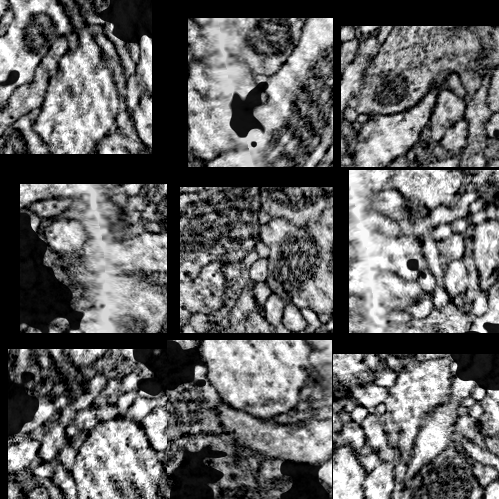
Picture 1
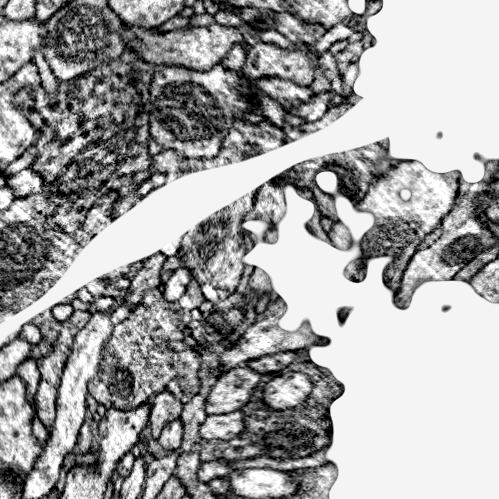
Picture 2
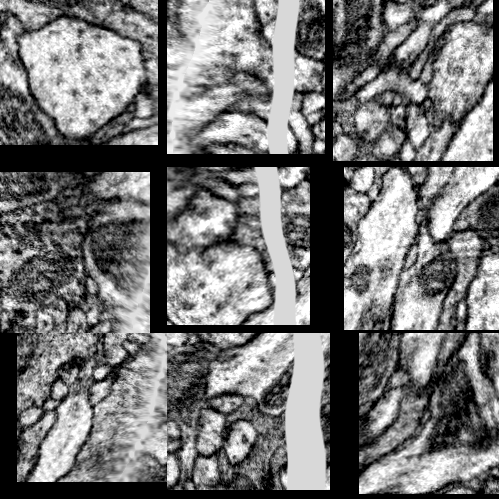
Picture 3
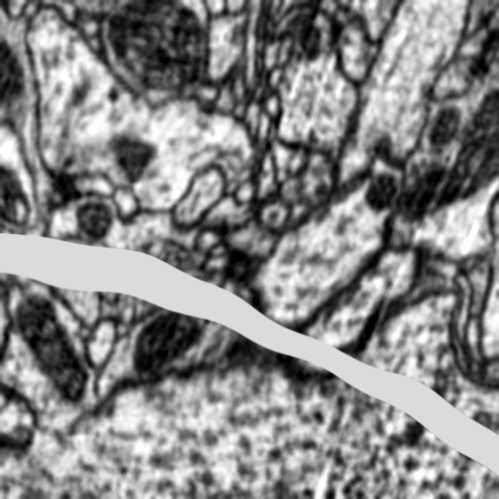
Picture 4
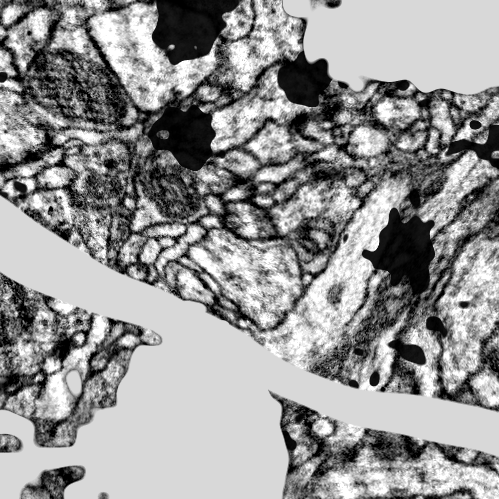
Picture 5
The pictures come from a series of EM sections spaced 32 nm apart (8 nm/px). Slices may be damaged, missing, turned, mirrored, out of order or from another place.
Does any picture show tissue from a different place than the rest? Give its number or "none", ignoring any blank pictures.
4

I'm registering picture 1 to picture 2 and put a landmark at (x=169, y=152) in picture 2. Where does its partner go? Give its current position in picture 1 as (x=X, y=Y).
(x=276, y=222)

